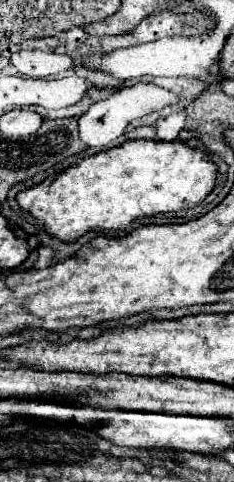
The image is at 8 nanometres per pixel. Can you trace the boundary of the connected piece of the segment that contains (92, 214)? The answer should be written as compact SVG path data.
M137 139L137 141L127 141L123 143L121 147L113 147L113 149L107 149L107 151L101 151L101 153L95 153L91 157L85 157L79 165L75 167L69 167L67 171L59 173L57 177L49 177L45 179L43 183L37 183L25 191L21 191L17 195L17 203L21 209L25 209L27 213L31 213L39 223L43 223L45 231L51 235L51 237L57 237L65 243L71 243L71 241L77 241L81 235L89 233L89 231L101 231L103 227L107 227L107 231L125 231L129 227L131 221L135 221L137 217L147 217L147 215L159 215L159 213L169 213L169 211L181 211L181 209L189 209L189 207L195 207L199 205L215 187L215 175L217 175L217 167L215 163L199 149L193 149L189 147L187 143L183 141L169 141L169 143L163 143L163 141L151 141L151 139Z

